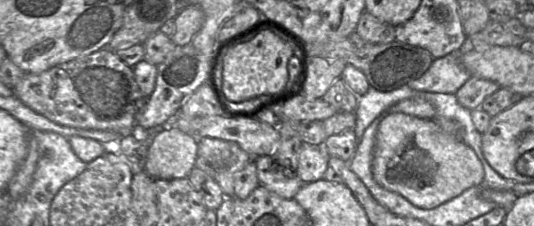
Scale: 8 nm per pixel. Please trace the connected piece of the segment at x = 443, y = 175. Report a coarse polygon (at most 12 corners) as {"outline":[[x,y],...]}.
{"outline":[[432,119],[378,125],[372,174],[434,209],[484,178]]}

